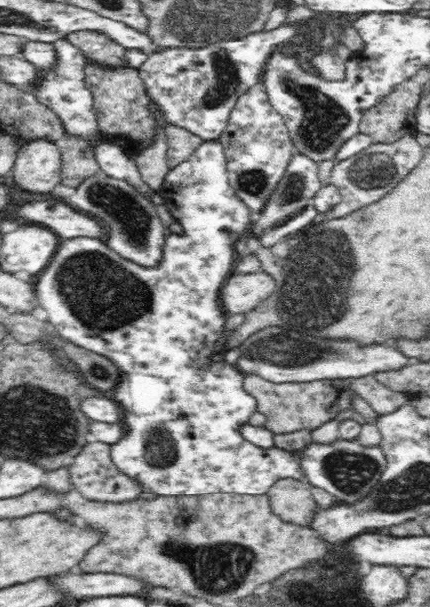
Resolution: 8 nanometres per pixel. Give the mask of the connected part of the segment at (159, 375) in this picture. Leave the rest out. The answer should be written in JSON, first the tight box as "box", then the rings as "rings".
{"box":[35,141,307,497],"rings":[[[206,141],[204,144],[202,144],[195,152],[195,154],[190,158],[187,159],[186,162],[180,163],[178,166],[175,166],[171,171],[167,174],[166,182],[164,183],[164,193],[166,196],[163,198],[163,201],[165,202],[165,207],[172,213],[172,216],[184,226],[184,230],[186,230],[186,234],[184,236],[178,236],[178,234],[170,234],[168,238],[165,238],[165,242],[163,244],[163,255],[160,257],[160,262],[156,264],[155,267],[142,267],[139,266],[137,263],[130,262],[128,260],[125,260],[124,258],[121,258],[114,252],[114,250],[108,248],[108,243],[105,242],[104,238],[102,240],[98,240],[98,238],[74,238],[74,240],[61,240],[58,248],[56,249],[56,253],[54,254],[54,257],[51,259],[51,262],[49,263],[49,266],[46,266],[46,270],[38,276],[38,282],[36,282],[36,288],[35,289],[35,295],[38,297],[39,306],[44,308],[46,310],[48,317],[48,322],[52,322],[52,324],[56,324],[56,332],[60,332],[62,336],[68,336],[68,322],[80,322],[84,328],[86,328],[86,340],[68,340],[68,342],[71,342],[74,345],[78,345],[82,347],[83,349],[90,350],[91,353],[101,354],[102,356],[105,356],[106,358],[109,358],[110,361],[114,362],[116,366],[118,366],[118,370],[120,371],[120,378],[118,378],[118,382],[114,388],[112,388],[109,392],[112,392],[112,396],[114,396],[114,400],[122,409],[122,412],[124,412],[124,426],[128,428],[126,430],[126,434],[124,434],[124,438],[120,440],[120,442],[116,442],[116,444],[112,444],[111,446],[111,459],[112,462],[116,465],[116,468],[122,473],[123,475],[126,475],[126,477],[130,477],[130,479],[136,481],[138,485],[140,485],[141,492],[152,492],[152,494],[156,494],[156,496],[163,496],[163,497],[201,497],[202,494],[214,494],[214,493],[234,493],[235,495],[248,495],[248,496],[258,496],[258,495],[266,495],[267,492],[270,490],[271,486],[274,486],[274,483],[278,479],[283,478],[293,478],[298,481],[307,481],[307,478],[305,478],[305,474],[303,474],[299,459],[294,455],[294,453],[281,449],[273,449],[273,450],[266,450],[265,448],[256,446],[254,443],[251,443],[248,439],[245,439],[240,431],[240,427],[242,425],[245,425],[248,422],[248,418],[250,418],[251,414],[254,414],[254,412],[257,411],[257,401],[253,398],[253,396],[250,396],[246,392],[246,389],[243,387],[243,377],[244,374],[238,374],[238,370],[234,368],[234,365],[230,364],[224,364],[224,350],[228,350],[228,338],[229,333],[224,329],[224,324],[226,322],[226,319],[228,315],[224,310],[222,310],[221,306],[221,288],[224,286],[224,283],[226,282],[227,278],[234,273],[234,269],[232,268],[232,262],[234,262],[234,245],[236,243],[236,240],[240,240],[240,236],[243,236],[243,238],[246,236],[246,230],[250,228],[250,214],[251,209],[248,208],[248,205],[241,199],[236,196],[234,193],[234,189],[232,189],[232,186],[230,185],[230,178],[227,171],[227,161],[226,161],[226,155],[223,154],[223,146],[222,142],[218,141]]]}

